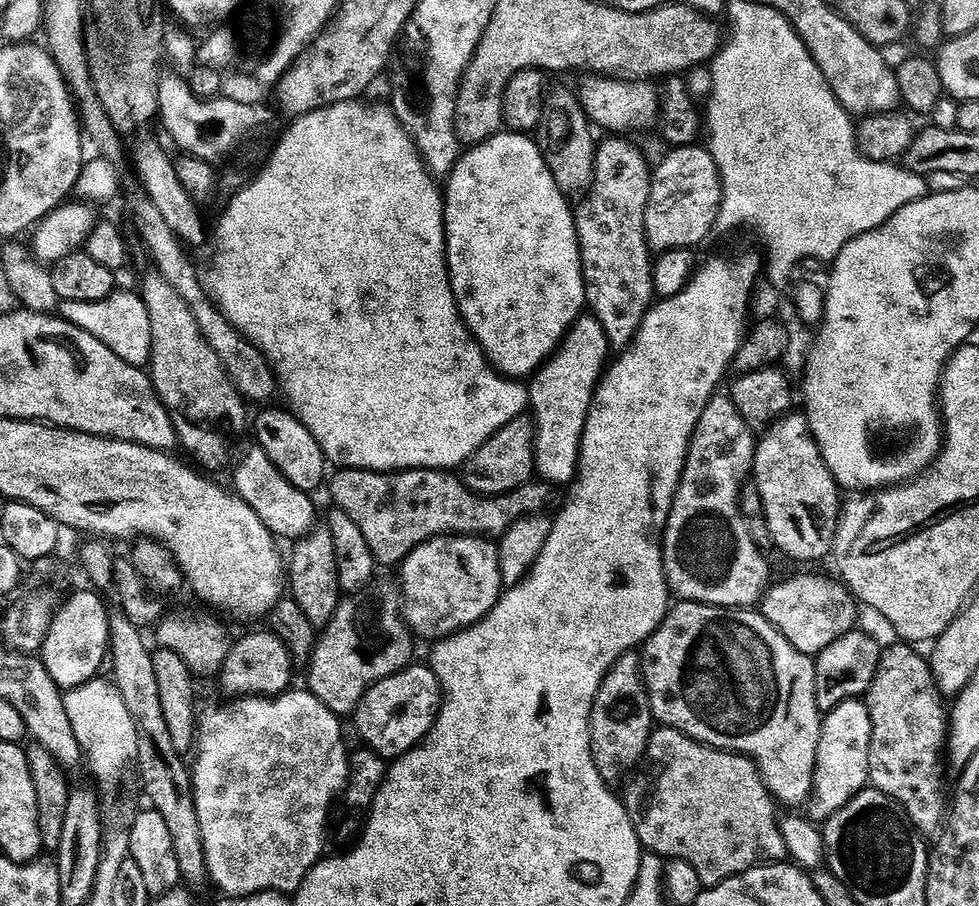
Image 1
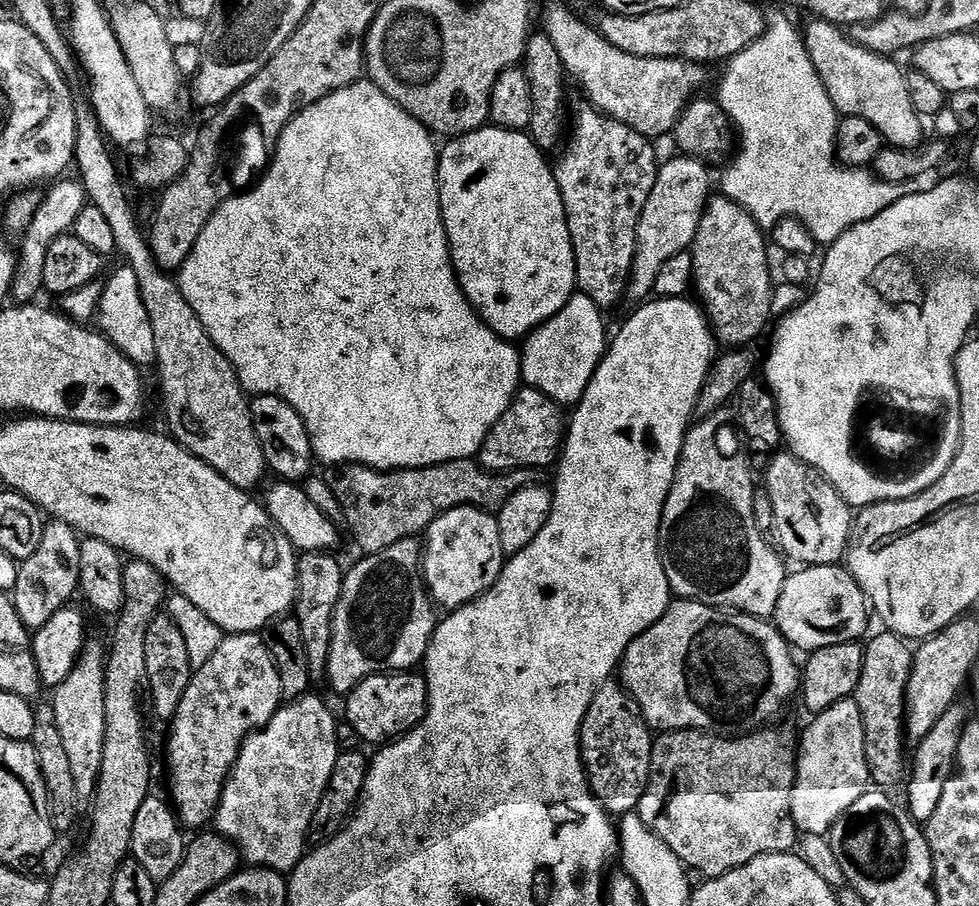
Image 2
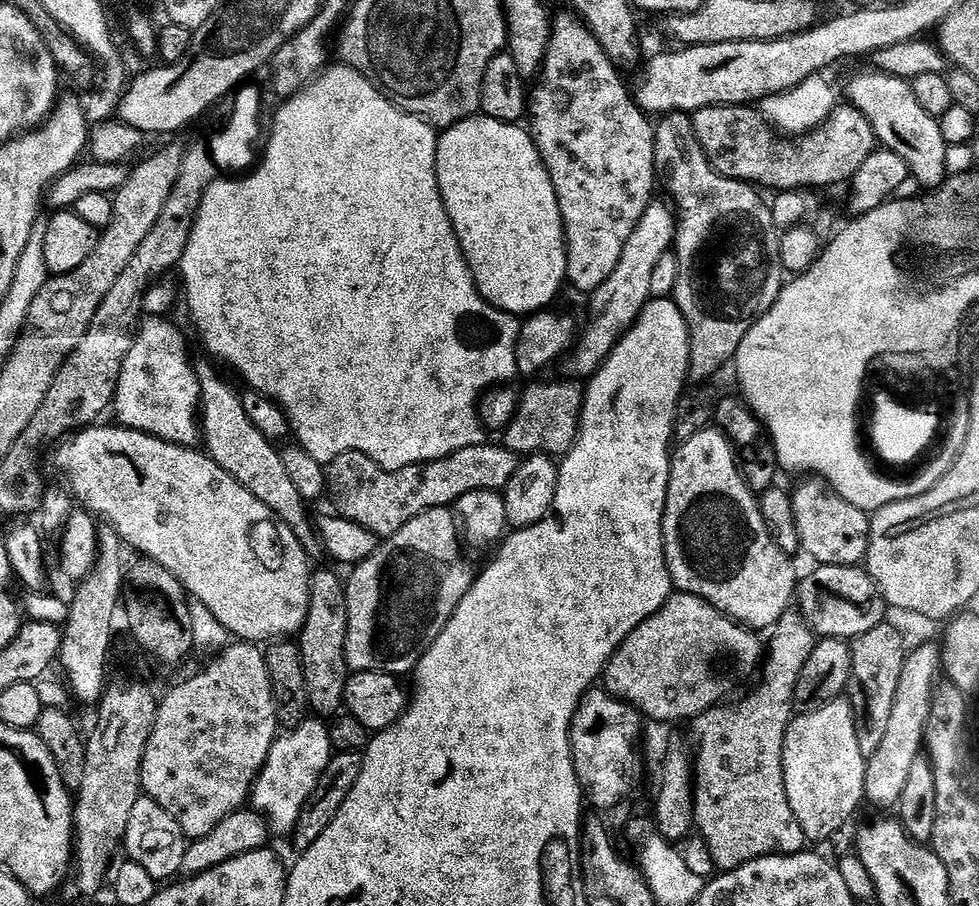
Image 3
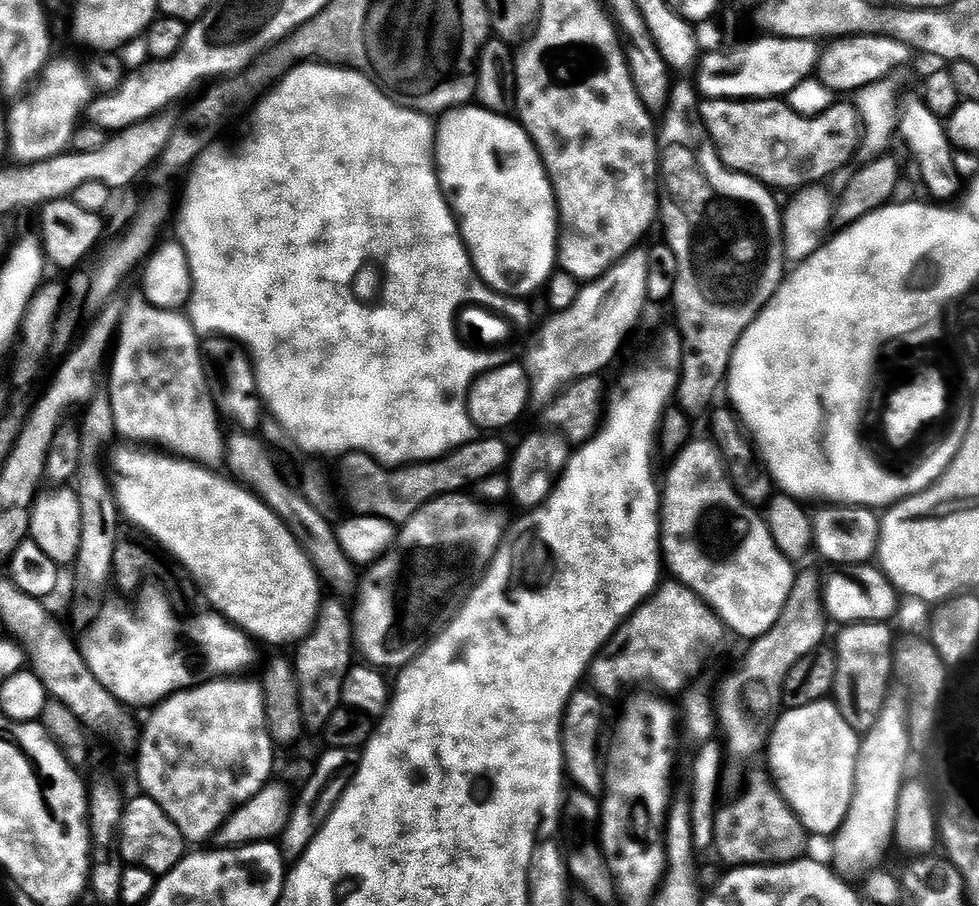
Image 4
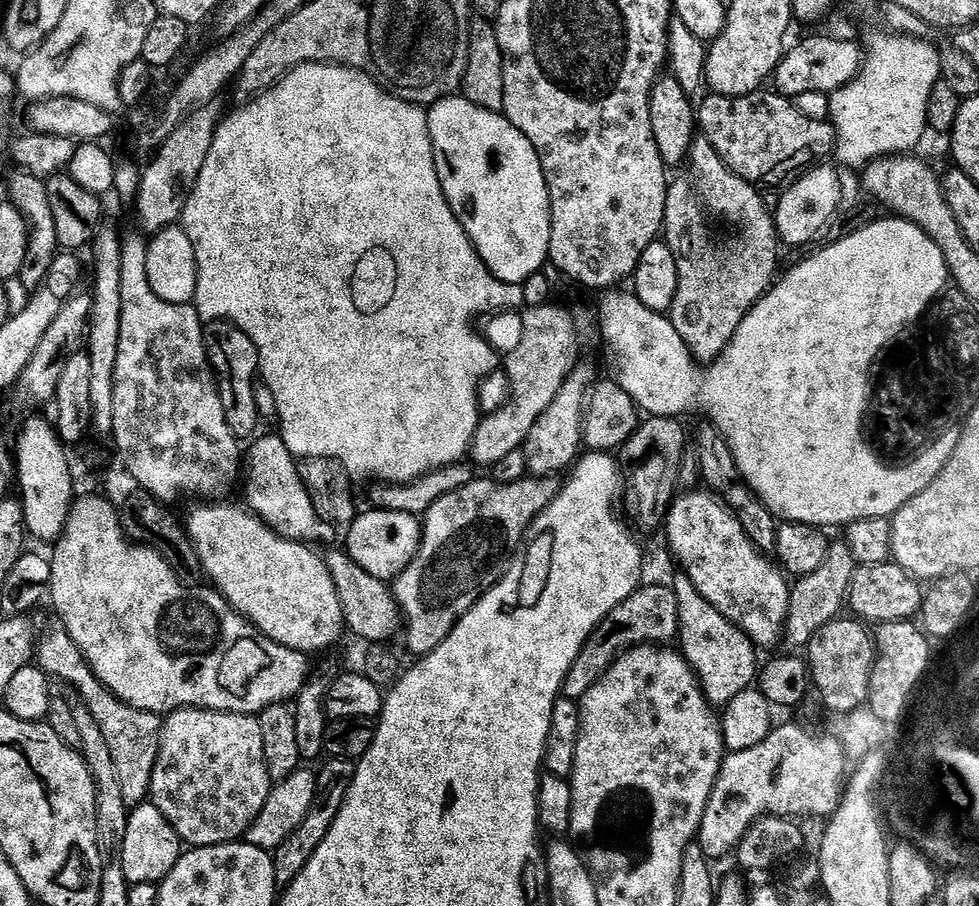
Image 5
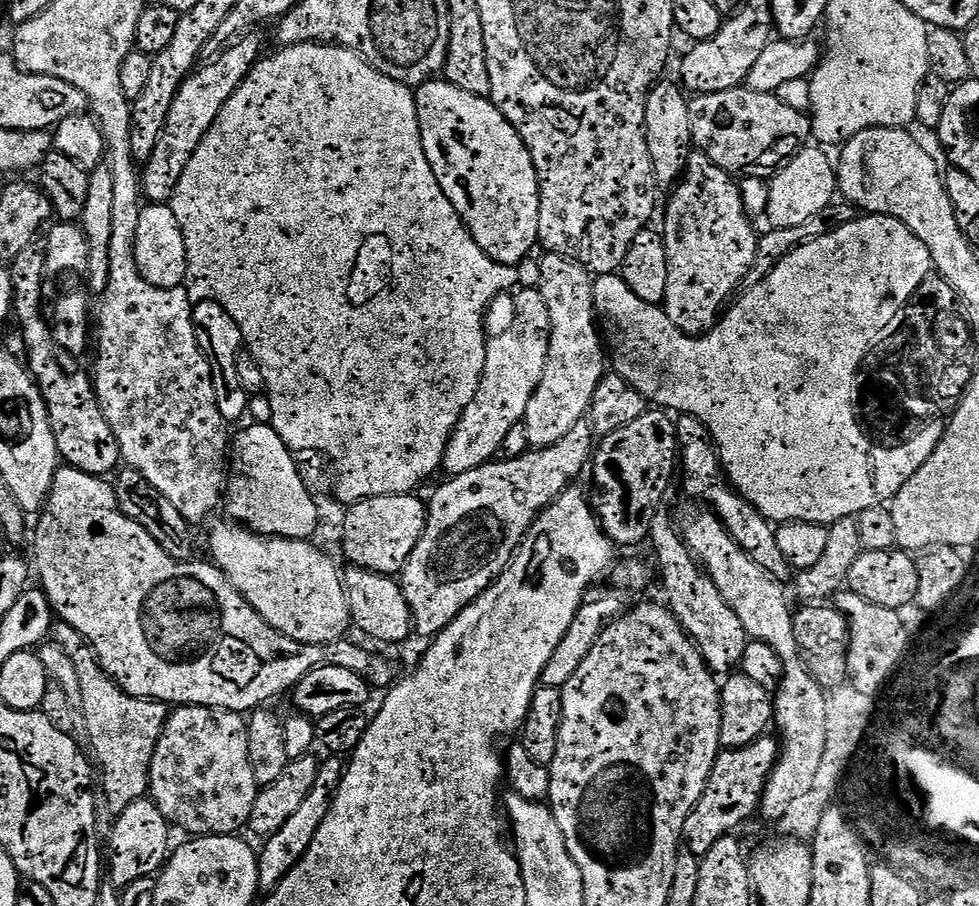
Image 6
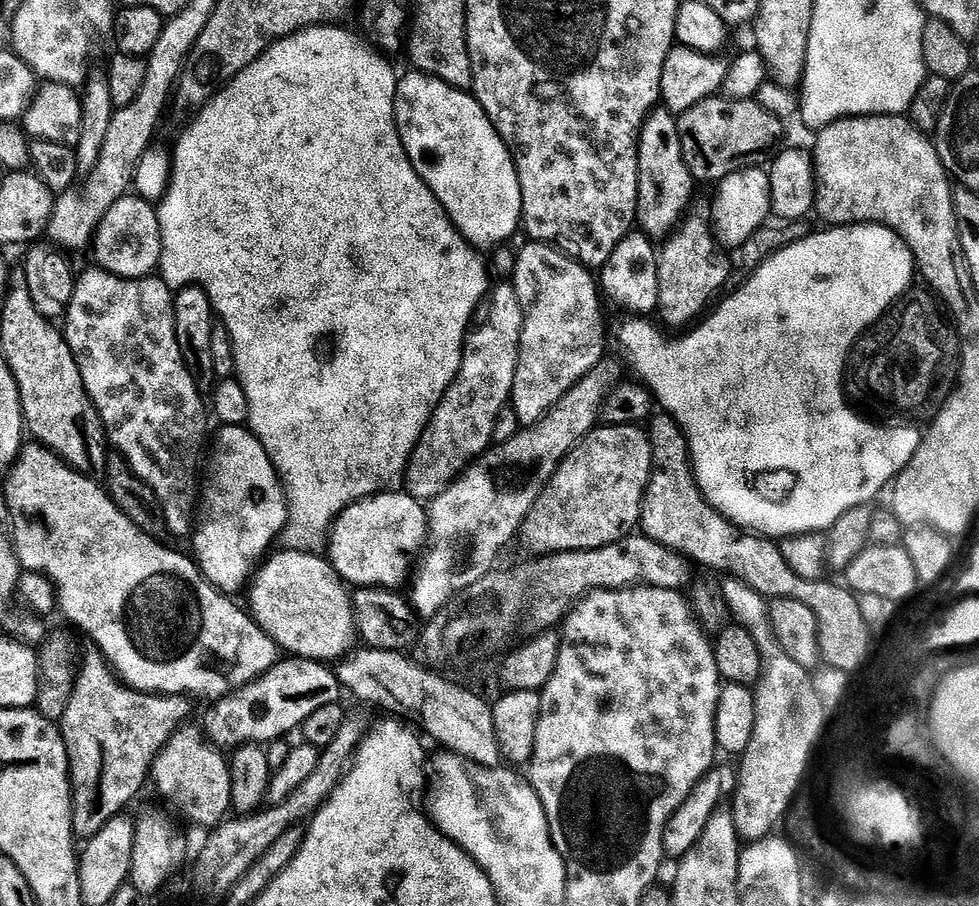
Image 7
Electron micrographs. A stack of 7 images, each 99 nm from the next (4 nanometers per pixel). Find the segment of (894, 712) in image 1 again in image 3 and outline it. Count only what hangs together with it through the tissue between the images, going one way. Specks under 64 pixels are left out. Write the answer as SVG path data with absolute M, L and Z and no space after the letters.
M888 622L877 625L870 630L865 636L856 637L851 645L852 650L852 679L858 685L860 683L860 696L864 699L864 712L868 717L863 717L862 728L872 742L879 741L887 732L887 723L890 722L890 714L894 707L894 698L898 689L898 682L905 679L902 674L902 668L906 655L904 648L904 636L896 628L891 628Z

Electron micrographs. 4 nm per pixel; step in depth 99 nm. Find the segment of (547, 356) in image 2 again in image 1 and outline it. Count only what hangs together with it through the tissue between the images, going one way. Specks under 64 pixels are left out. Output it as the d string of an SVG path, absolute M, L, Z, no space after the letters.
M582 314L572 324L552 356L531 377L528 397L536 429L535 473L543 483L566 486L575 479L580 459L580 438L611 352L612 347L606 338L605 328L596 316Z

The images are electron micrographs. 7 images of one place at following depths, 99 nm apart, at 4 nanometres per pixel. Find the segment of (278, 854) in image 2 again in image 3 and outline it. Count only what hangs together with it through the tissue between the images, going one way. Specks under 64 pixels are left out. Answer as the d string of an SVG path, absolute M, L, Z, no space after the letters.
M308 718L296 728L277 735L268 761L265 762L260 777L252 785L250 797L251 807L264 817L275 835L277 832L280 836L291 837L295 833L296 823L317 795L333 755L332 734L329 725L323 719Z

